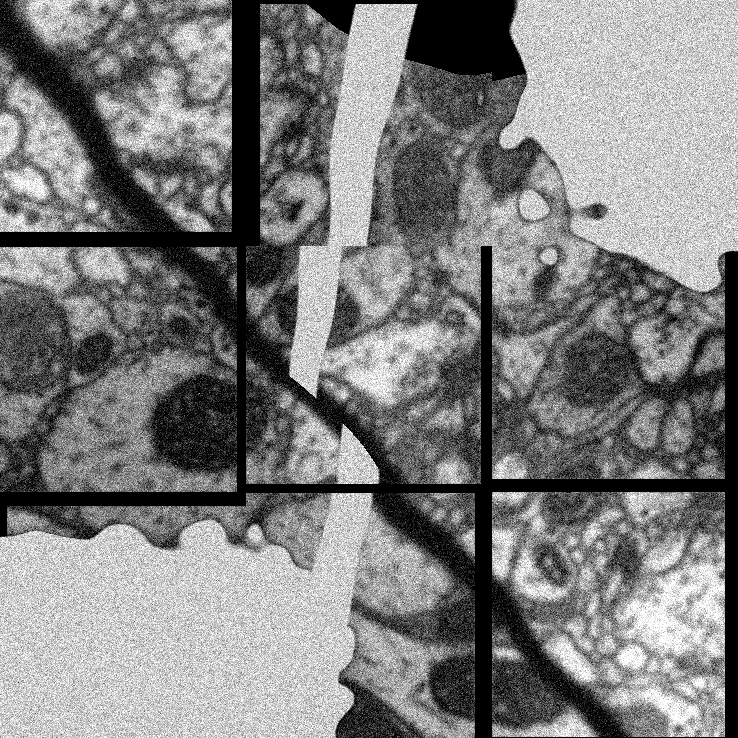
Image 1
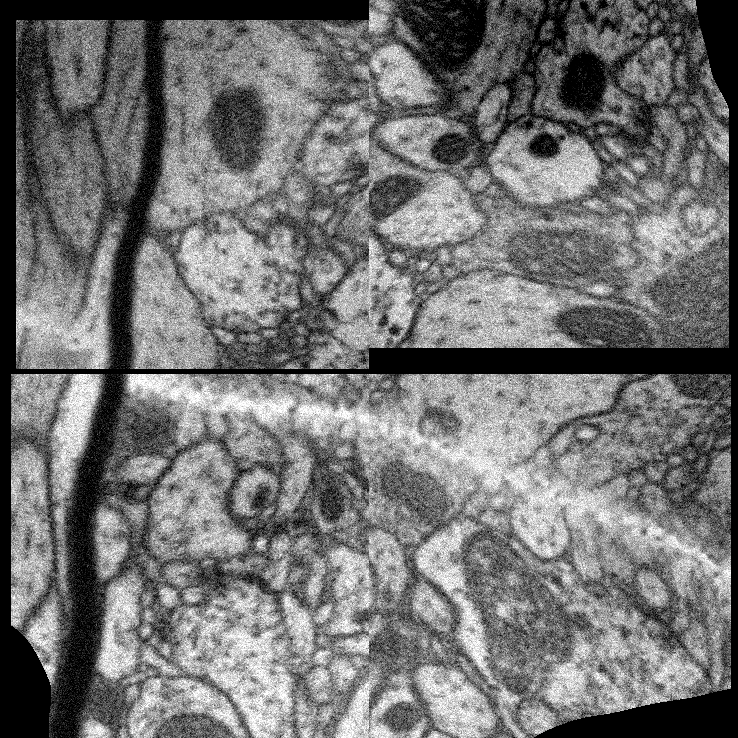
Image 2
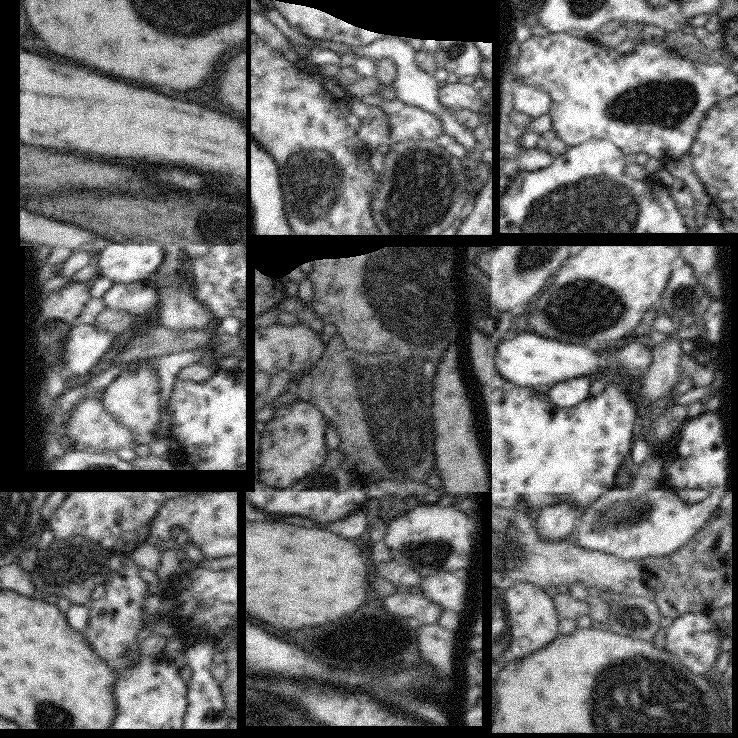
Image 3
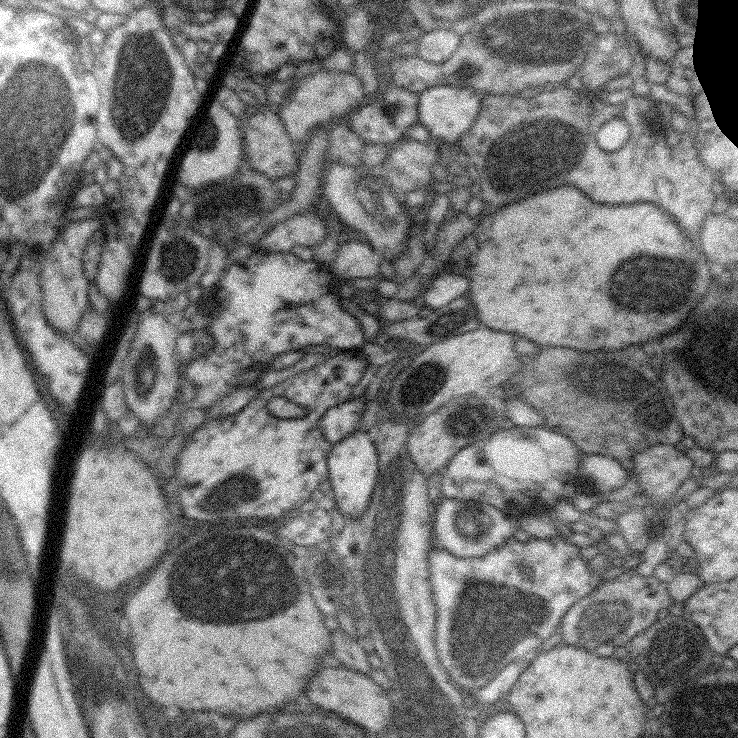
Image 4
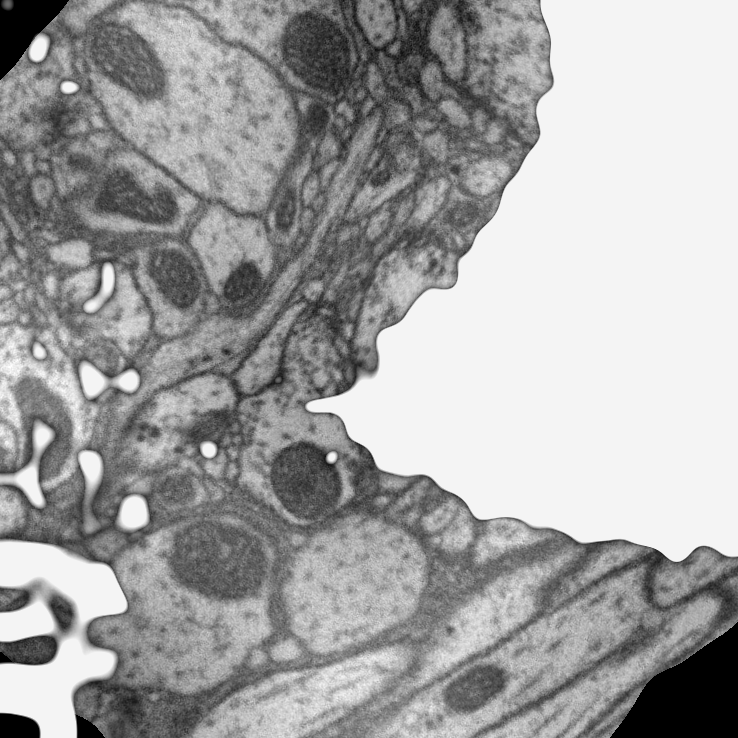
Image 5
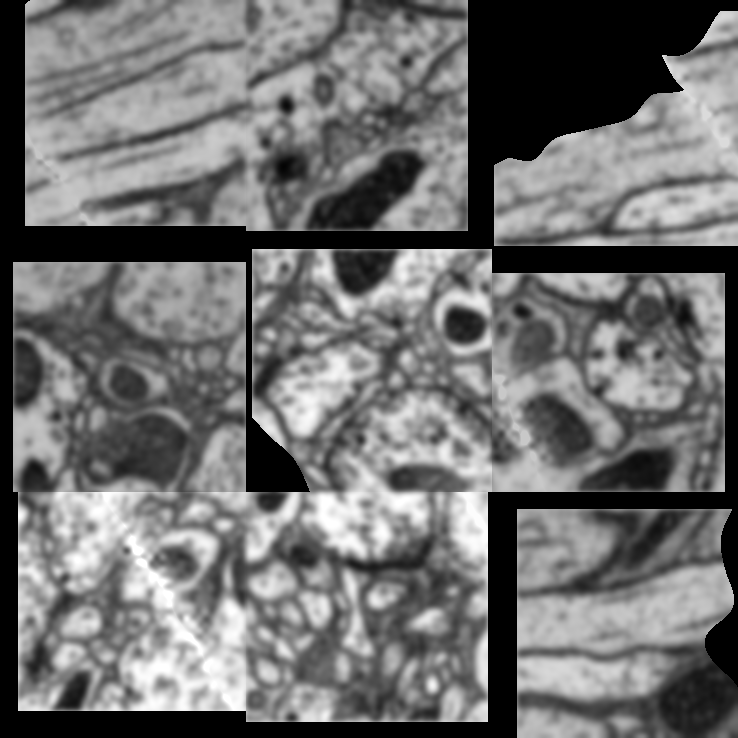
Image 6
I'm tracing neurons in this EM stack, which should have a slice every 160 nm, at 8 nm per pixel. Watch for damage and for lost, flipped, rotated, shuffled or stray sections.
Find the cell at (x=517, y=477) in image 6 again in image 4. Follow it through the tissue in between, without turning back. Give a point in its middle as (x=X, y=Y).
(x=466, y=364)

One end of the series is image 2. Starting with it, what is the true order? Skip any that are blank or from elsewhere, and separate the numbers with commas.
2, 1, 3, 4, 5, 6

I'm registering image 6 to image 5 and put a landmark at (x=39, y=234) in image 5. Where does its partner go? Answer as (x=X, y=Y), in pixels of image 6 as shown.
(x=680, y=460)

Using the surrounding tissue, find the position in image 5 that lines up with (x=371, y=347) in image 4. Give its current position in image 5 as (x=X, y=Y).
(x=324, y=299)

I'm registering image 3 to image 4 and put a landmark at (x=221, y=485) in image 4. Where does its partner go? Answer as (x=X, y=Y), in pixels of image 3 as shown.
(x=506, y=485)

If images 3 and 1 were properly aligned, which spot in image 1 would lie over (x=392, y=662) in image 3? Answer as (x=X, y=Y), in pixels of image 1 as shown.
(x=446, y=653)

